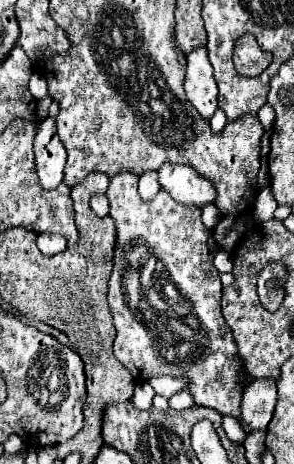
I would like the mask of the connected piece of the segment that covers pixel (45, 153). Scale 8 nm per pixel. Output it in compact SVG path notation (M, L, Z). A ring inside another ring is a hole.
M45 119L39 123L33 147L35 147L35 171L41 187L55 189L63 181L63 169L67 161L67 151L55 131L55 119Z

